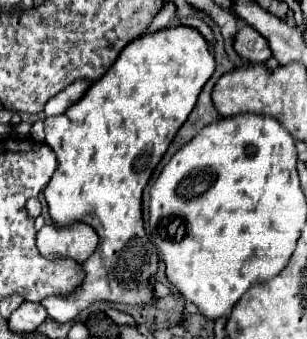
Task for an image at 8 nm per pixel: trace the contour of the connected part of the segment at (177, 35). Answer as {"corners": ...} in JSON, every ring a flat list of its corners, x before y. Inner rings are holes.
{"corners":[[187,25,165,27,155,33,141,35,133,39,133,43,125,45,115,65,105,73,105,77,101,77,101,81,95,81,65,113,45,119,45,143,51,145,57,155,57,169,45,187,49,215,53,217,55,225,85,221,99,235,97,251,83,263,83,285,69,295,52,295,43,301,49,317,55,321,65,323,75,319,93,301,115,301,129,305,151,303,151,283,159,267,159,257,143,229,141,193,175,133,187,121,199,91,213,71,215,57,209,53,209,45,197,29]]}

